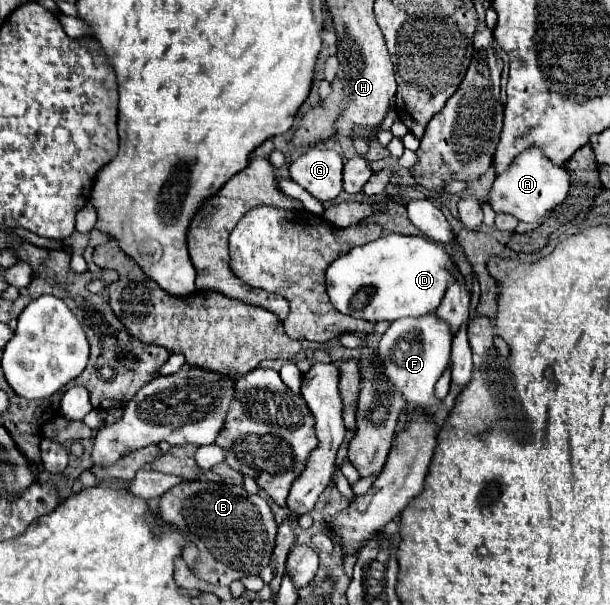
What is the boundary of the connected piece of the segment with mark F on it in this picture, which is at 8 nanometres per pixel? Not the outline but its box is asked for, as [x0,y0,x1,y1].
[377,314,451,416]

